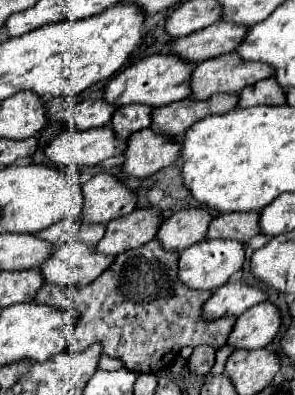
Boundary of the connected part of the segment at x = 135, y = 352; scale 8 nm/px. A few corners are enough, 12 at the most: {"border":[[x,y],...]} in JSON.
{"border":[[158,240],[82,288],[36,302],[78,310],[76,342],[156,374],[184,346],[222,348],[208,290],[178,280]]}

